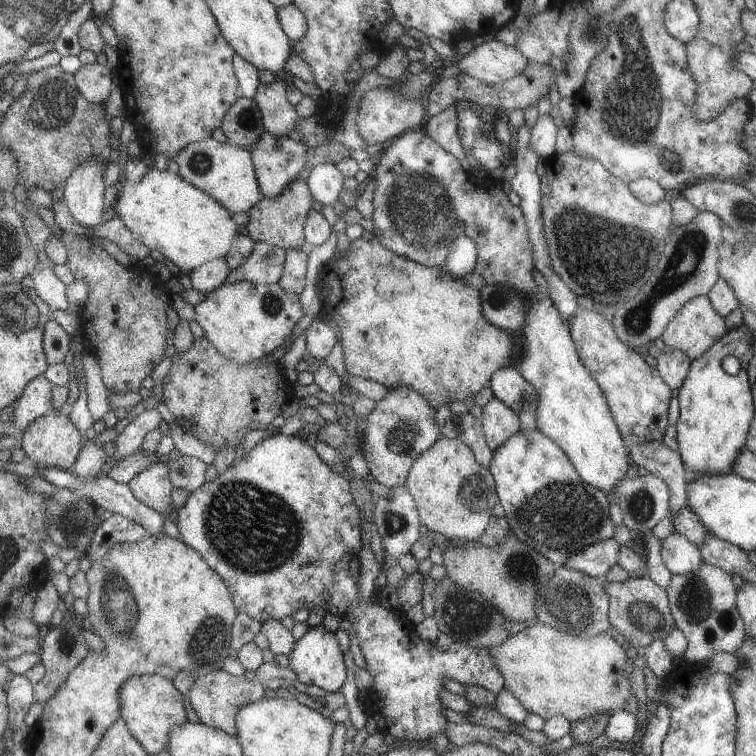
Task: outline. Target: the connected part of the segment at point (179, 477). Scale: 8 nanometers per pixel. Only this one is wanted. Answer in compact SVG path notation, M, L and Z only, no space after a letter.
M183 455L175 461L168 461L169 470L168 476L175 488L182 488L192 492L196 488L200 488L206 482L204 472L206 472L206 463L191 457Z

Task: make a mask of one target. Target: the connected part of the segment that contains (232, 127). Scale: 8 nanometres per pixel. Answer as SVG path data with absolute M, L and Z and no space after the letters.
M242 96L226 112L222 130L227 138L226 142L249 149L265 134L260 105L254 99Z

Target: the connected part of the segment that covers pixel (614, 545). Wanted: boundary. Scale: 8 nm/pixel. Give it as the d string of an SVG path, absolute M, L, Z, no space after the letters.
M614 537L606 540L596 540L594 544L588 544L576 552L572 552L564 564L560 567L577 569L578 571L589 573L590 576L598 576L603 579L606 572L617 564L619 544Z

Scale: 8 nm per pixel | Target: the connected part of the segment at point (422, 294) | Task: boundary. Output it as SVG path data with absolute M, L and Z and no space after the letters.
M363 237L358 240L351 241L349 249L346 251L346 256L341 256L337 252L323 265L320 270L320 280L318 289L326 287L328 294L326 295L326 312L332 314L334 318L334 326L341 334L341 344L344 355L344 366L346 366L347 373L358 378L366 378L366 380L375 380L386 388L398 388L398 386L408 386L414 388L424 400L428 400L430 405L434 408L452 404L456 400L466 402L468 398L474 398L482 388L490 387L491 379L496 374L498 368L504 366L511 366L512 354L514 352L514 344L512 338L506 334L505 330L490 324L486 320L484 311L484 302L481 300L481 292L477 288L472 288L469 284L464 284L460 278L453 277L446 269L432 268L426 265L418 264L406 256L399 255L392 252L389 248L378 241L376 238L372 240L365 240Z

